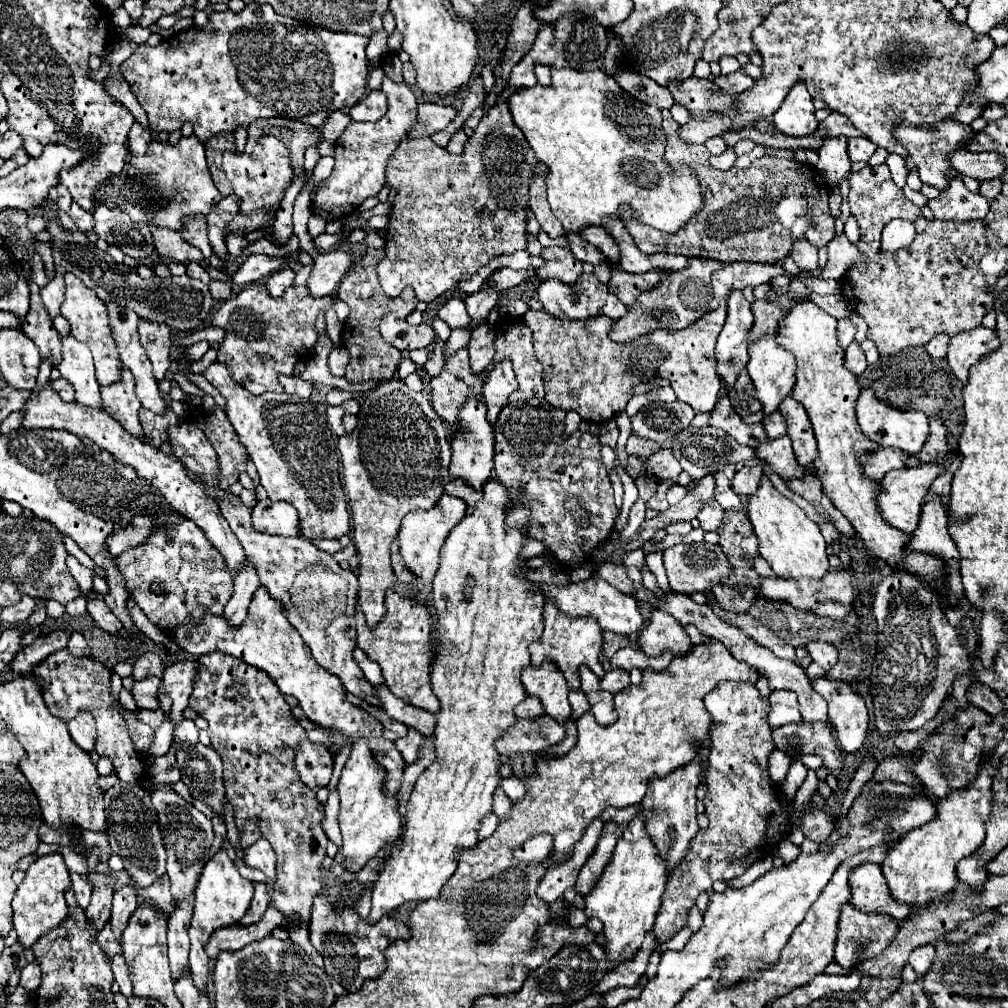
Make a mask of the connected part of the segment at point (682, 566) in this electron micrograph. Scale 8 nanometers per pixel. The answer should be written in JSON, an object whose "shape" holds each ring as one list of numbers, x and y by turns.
{"shape":[[692,542,692,544,676,544,664,550,664,566,670,580,670,588,674,592,692,594,692,592,712,592,714,584,730,584,734,568,730,566,726,554,720,544,710,542]]}

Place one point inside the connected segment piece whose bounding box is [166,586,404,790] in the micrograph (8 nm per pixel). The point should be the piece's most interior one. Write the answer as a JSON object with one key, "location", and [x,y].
{"location":[267,640]}

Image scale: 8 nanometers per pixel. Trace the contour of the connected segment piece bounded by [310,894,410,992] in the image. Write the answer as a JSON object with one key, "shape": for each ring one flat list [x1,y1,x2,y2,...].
{"shape":[[318,894,314,898,310,916,310,942,324,958,324,970,336,982,340,982,348,992,356,992,366,978,378,978,386,970,386,948,398,938,410,938,410,928,390,916,380,918,370,924,362,918,354,906,338,904,338,896]]}

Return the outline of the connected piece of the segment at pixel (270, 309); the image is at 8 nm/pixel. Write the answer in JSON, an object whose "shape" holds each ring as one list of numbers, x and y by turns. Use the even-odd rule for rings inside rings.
{"shape":[[252,284,210,314,210,326,226,332,218,348,218,362,224,362,236,382,254,394,284,392,278,376,292,376,296,364,314,352,314,322,330,306,332,296,314,298,306,286,290,286,280,298,274,298,264,284]]}

